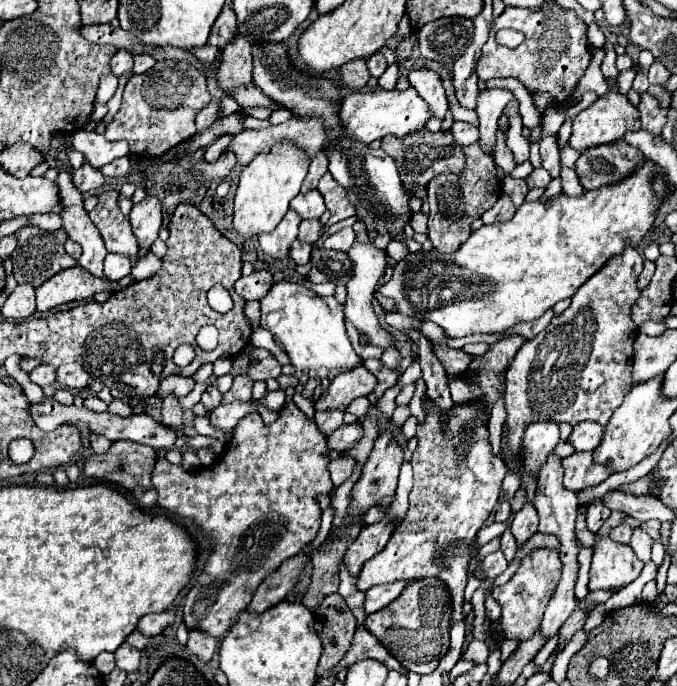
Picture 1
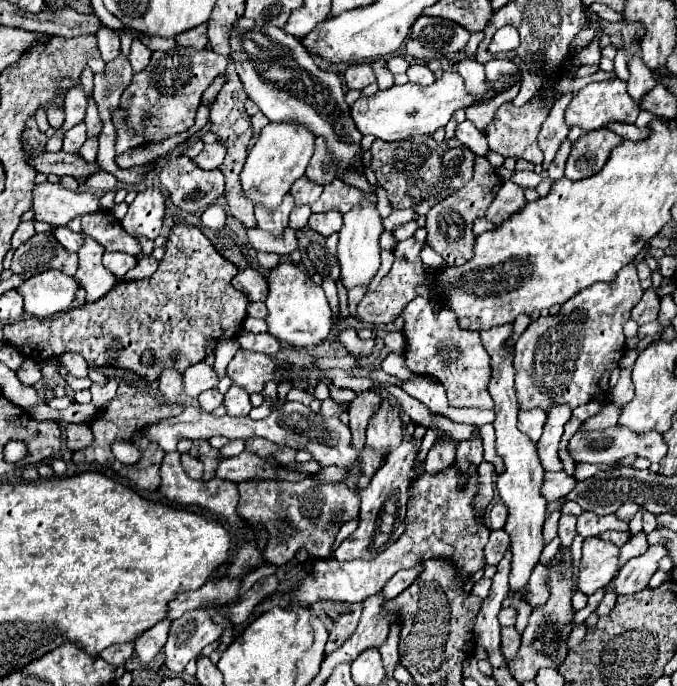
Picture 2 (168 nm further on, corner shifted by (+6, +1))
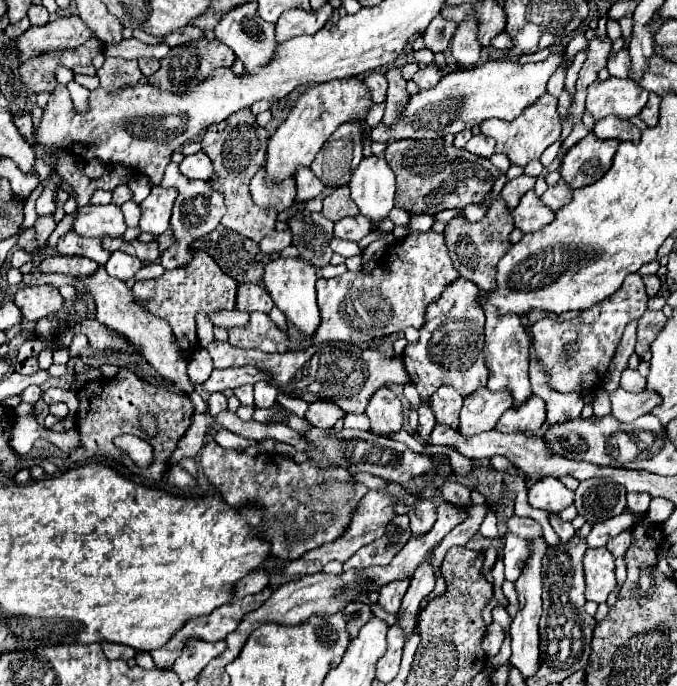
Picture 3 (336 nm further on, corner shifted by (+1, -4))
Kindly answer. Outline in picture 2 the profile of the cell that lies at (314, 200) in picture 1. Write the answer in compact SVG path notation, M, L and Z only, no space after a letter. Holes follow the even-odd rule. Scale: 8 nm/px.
M306 176L298 178L298 182L294 182L294 186L290 188L290 194L296 198L296 204L312 204L320 198L322 194L322 186L310 182Z

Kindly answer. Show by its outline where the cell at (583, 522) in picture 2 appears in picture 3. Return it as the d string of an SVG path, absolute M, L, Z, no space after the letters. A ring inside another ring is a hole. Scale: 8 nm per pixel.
M625 511L625 513L617 515L617 517L611 517L607 521L601 521L597 525L593 525L591 533L587 535L587 545L589 547L605 547L611 537L615 537L615 535L619 535L623 531L631 531L633 521L635 521L635 517Z

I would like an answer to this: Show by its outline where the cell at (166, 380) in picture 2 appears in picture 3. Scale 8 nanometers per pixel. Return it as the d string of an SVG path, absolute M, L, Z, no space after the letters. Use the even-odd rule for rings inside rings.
M101 265L93 275L85 277L85 279L76 279L74 277L60 273L25 273L21 285L31 287L31 285L51 284L57 288L65 285L75 285L75 287L83 287L85 293L89 293L95 299L95 317L99 323L119 331L121 335L125 335L127 339L131 339L143 353L143 357L157 369L157 373L171 381L173 385L177 385L183 393L193 393L195 385L191 383L189 375L187 375L187 359L181 355L179 345L175 345L175 337L171 333L171 327L167 321L153 317L151 313L145 311L145 307L139 307L139 303L135 303L135 299L131 299L131 291L129 287L121 281L115 279L111 275L107 275L105 267Z

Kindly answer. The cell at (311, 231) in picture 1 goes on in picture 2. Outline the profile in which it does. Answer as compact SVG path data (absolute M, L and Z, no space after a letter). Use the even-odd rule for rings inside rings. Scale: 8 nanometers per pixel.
M324 212L324 214L312 214L308 220L310 228L330 236L330 234L338 234L338 230L342 230L342 214L338 212Z

